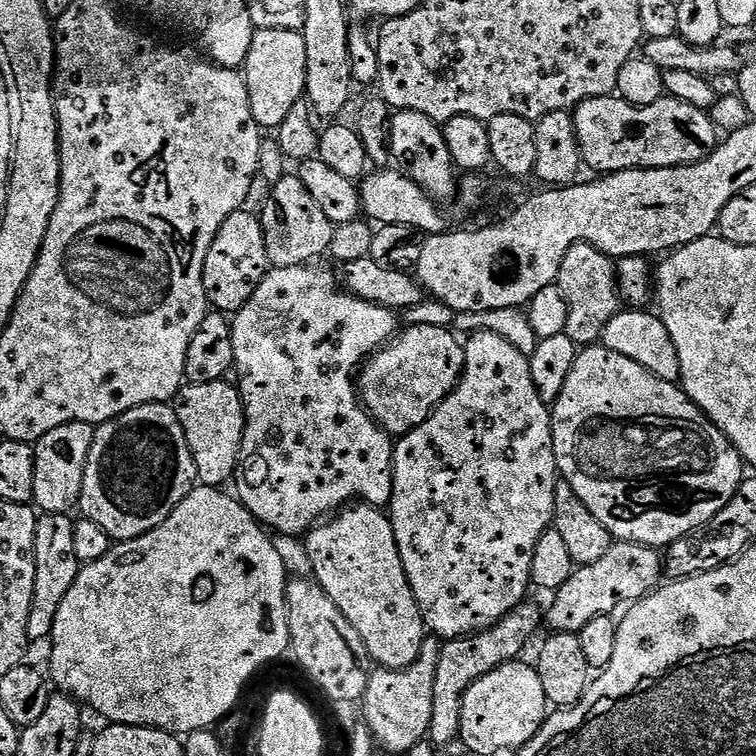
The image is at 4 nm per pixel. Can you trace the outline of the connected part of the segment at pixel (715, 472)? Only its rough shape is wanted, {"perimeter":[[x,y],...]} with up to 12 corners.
{"perimeter":[[603,346],[551,405],[556,471],[667,549],[746,465],[683,387]]}

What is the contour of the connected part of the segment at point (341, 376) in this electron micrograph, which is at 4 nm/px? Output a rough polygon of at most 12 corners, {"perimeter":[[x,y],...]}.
{"perimeter":[[311,263],[231,317],[234,492],[303,537],[392,503],[354,377],[397,313]]}

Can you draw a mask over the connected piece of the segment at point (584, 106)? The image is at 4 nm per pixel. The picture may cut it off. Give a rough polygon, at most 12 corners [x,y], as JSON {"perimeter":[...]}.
{"perimeter":[[669,95],[576,105],[596,174],[696,164],[718,143],[707,111]]}

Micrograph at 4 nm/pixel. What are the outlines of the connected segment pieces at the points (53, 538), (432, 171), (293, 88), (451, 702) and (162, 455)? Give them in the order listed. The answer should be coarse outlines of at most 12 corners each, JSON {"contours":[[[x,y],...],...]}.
{"contours":[[[73,517],[36,521],[29,641],[51,637],[58,606],[80,573]],[[397,111],[391,159],[437,202],[457,195],[443,127]],[[253,31],[242,75],[261,129],[305,99],[299,31]],[[542,608],[441,647],[429,741],[456,744],[466,690],[521,659]],[[171,403],[96,428],[78,508],[113,541],[197,487]]]}

